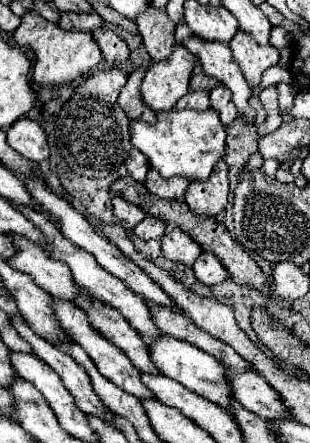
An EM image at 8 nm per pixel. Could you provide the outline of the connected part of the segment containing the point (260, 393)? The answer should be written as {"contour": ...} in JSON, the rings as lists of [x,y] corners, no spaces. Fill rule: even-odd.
{"contour":[[[231,371],[235,375],[235,399],[251,413],[267,417],[289,417],[279,395],[255,371]]]}

